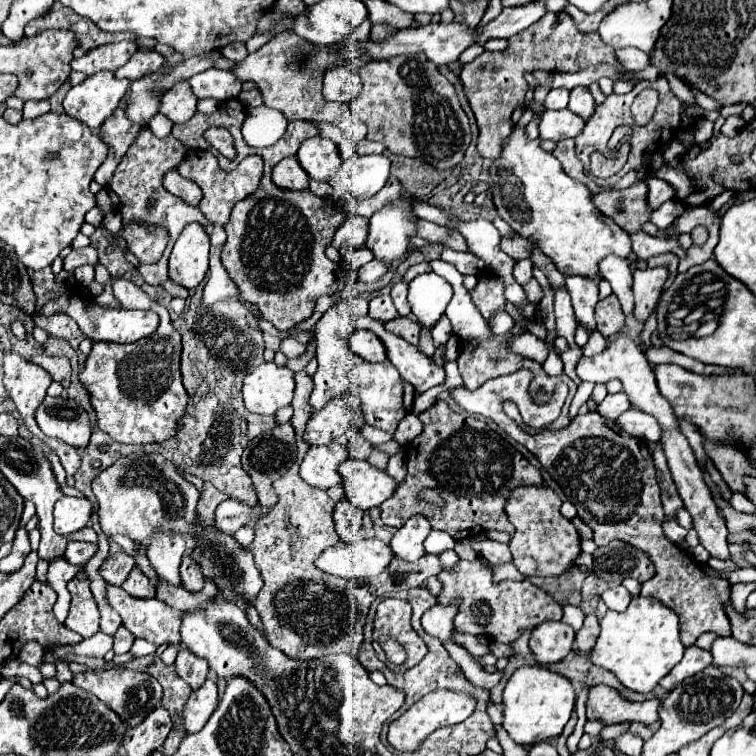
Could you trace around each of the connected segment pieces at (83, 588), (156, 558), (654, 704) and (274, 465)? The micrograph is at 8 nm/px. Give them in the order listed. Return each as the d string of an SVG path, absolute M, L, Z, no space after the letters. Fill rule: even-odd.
M72 579L68 583L68 591L72 595L72 605L64 625L82 637L92 637L100 629L100 611L90 591L90 581Z
M156 533L148 545L148 559L156 573L174 587L182 587L180 561L184 555L184 537L178 533Z
M596 685L590 689L588 705L586 705L586 717L590 721L600 719L608 725L622 723L622 721L640 721L640 723L652 723L658 719L658 707L660 699L652 697L640 703L624 699L614 687L608 685Z
M292 423L276 425L274 429L262 433L262 437L256 437L254 441L250 441L250 445L246 445L246 449L242 453L242 467L252 477L252 483L254 483L256 495L258 495L258 503L262 507L272 507L278 501L278 497L272 489L272 481L282 477L294 465L296 449L298 449L296 447L296 433L294 433Z

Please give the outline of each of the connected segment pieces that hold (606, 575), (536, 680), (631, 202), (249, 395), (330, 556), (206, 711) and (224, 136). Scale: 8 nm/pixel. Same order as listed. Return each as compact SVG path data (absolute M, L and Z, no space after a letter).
M610 541L606 547L598 547L594 551L594 573L612 583L620 585L626 577L634 577L640 583L654 575L654 565L650 561L648 565L648 555L628 543L622 541Z
M524 665L512 673L504 687L504 723L502 727L520 745L534 745L558 737L568 723L576 703L572 683L542 665Z
M638 181L628 189L612 189L594 195L594 205L610 219L614 219L627 233L636 233L650 220L652 209L646 201L648 185Z
M262 363L244 379L244 405L258 415L274 415L294 395L294 371L276 363Z
M372 537L356 543L338 541L316 559L316 567L330 575L354 581L380 575L392 559L394 553L390 545Z
M206 679L202 689L192 691L192 695L188 697L186 705L184 705L184 725L188 733L196 733L200 731L208 717L214 713L218 705L218 693L216 693L216 683L212 679Z
M210 129L206 131L206 137L222 155L231 160L235 158L236 151L232 145L232 135L226 129Z

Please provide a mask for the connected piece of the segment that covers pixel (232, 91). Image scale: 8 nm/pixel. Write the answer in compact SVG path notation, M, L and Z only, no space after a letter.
M210 69L208 73L198 73L190 77L190 87L198 99L214 97L218 101L226 101L230 97L240 95L240 85L232 73Z

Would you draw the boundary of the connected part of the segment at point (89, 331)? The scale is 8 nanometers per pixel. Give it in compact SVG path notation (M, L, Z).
M70 287L62 297L54 299L54 301L48 301L44 307L42 307L42 315L50 315L50 313L56 313L56 311L62 311L62 313L68 313L76 323L78 327L84 331L86 337L94 339L94 341L116 341L116 343L134 343L138 339L144 339L144 337L150 337L156 327L158 327L158 313L154 311L142 311L142 309L110 309L110 307L100 307L96 303L88 303L88 297L84 297L84 293L80 295L80 289L76 287Z

